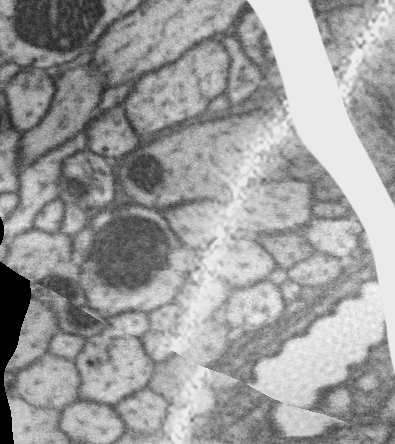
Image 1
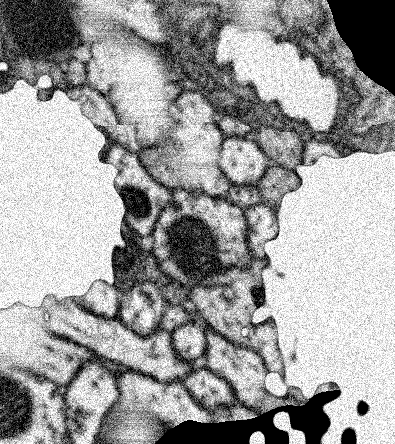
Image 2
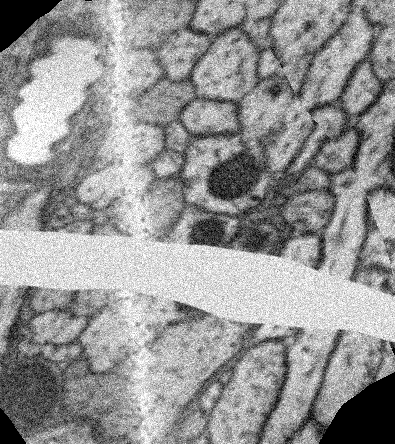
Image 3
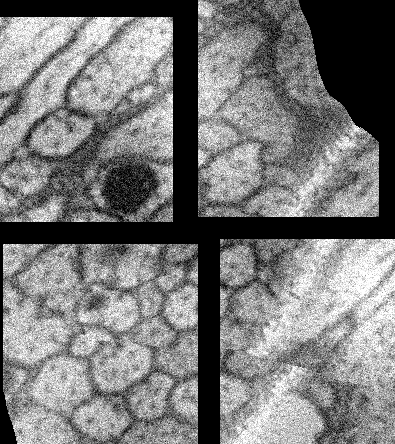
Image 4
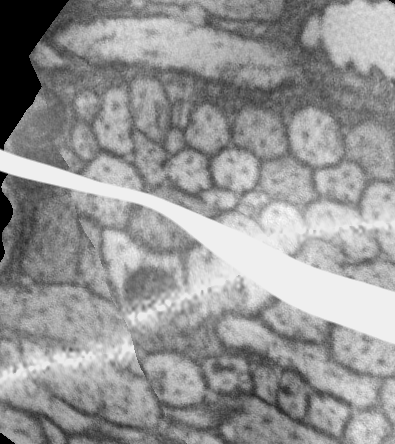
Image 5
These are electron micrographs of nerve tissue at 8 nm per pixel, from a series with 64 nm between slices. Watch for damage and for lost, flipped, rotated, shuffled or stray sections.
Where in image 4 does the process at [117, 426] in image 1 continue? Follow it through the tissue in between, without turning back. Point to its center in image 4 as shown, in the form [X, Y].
[104, 418]

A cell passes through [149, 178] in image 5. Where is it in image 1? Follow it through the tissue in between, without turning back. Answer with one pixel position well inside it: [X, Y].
[287, 247]

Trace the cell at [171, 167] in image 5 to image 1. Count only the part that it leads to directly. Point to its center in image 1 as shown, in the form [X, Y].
[242, 262]

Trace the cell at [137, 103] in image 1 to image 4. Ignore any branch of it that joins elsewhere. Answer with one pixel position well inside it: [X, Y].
[131, 61]

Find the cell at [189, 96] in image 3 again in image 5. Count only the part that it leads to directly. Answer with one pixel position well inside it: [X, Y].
[282, 178]

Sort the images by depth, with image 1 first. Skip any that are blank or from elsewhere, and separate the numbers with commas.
1, 2, 3, 4, 5

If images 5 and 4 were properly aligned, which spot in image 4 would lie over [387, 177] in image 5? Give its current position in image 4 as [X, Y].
[128, 432]

